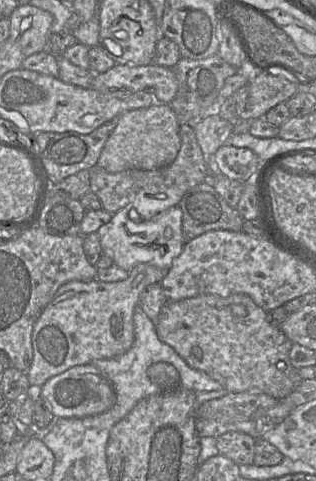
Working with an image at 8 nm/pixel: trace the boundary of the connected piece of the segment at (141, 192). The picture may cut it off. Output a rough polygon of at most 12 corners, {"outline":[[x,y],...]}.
{"outline":[[180,125],[176,159],[155,170],[110,173],[95,165],[90,188],[115,214],[140,220],[177,206],[209,180],[192,125]]}

